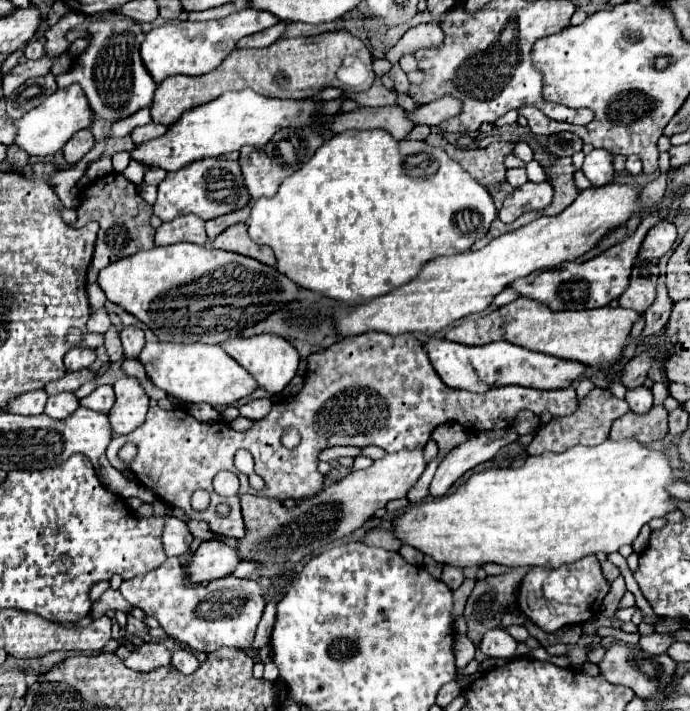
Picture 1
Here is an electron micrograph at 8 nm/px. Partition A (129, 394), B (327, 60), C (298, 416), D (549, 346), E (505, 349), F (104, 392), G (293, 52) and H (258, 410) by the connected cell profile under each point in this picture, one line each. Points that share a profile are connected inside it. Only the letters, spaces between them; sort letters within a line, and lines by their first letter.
A
B G
C
D
E
F
H

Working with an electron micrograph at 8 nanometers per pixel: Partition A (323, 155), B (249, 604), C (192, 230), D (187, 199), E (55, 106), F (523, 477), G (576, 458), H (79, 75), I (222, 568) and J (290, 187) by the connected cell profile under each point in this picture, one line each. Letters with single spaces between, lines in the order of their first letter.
A J
B
C
D
E
F G
H
I

